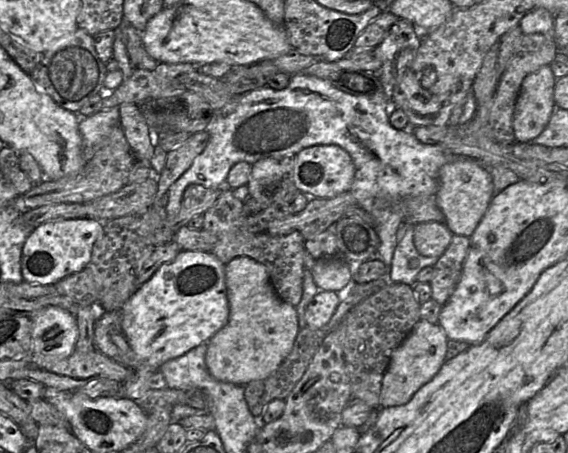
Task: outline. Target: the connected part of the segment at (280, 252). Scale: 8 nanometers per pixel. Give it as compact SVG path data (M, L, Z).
M225 188L212 207L204 213L202 229L218 237L218 241L211 253L224 265L240 256L247 256L263 264L279 298L296 307L303 293L305 243L303 235L299 232L293 232L284 236L252 233L246 229L248 216L250 215L246 214L244 202L234 197L232 189Z

